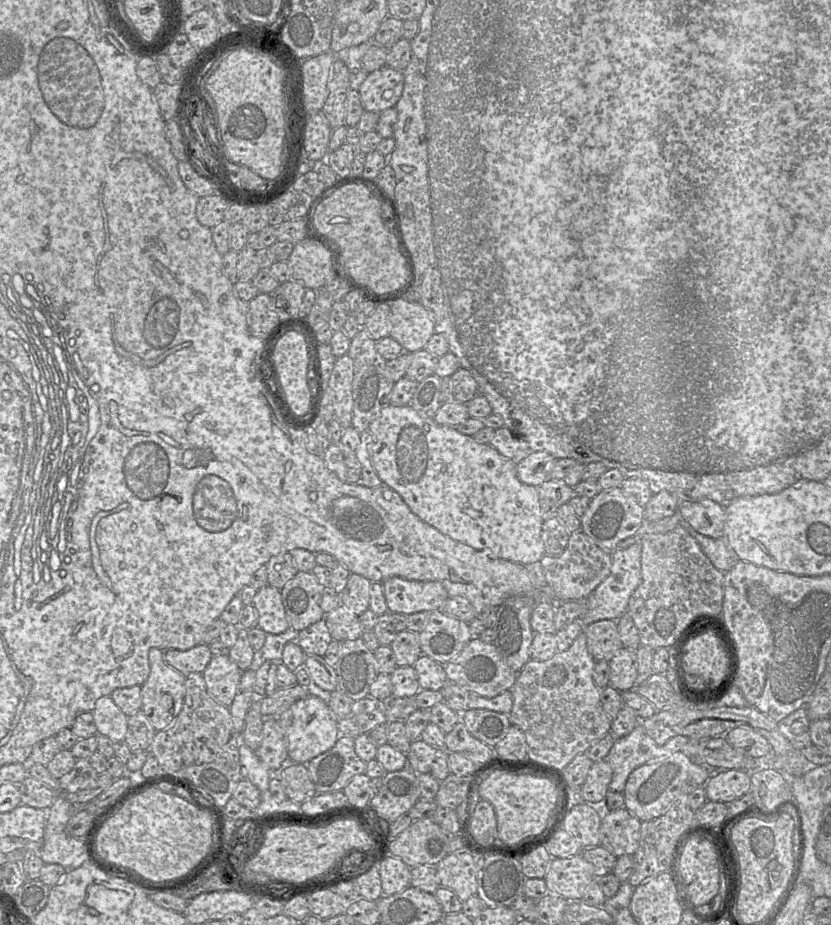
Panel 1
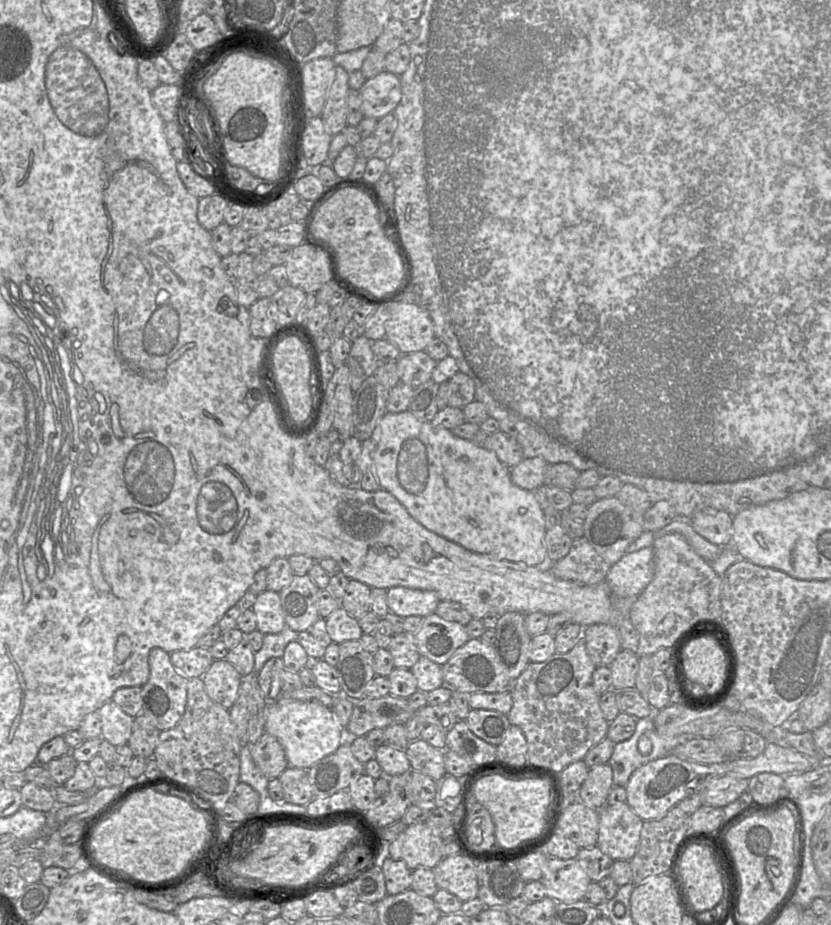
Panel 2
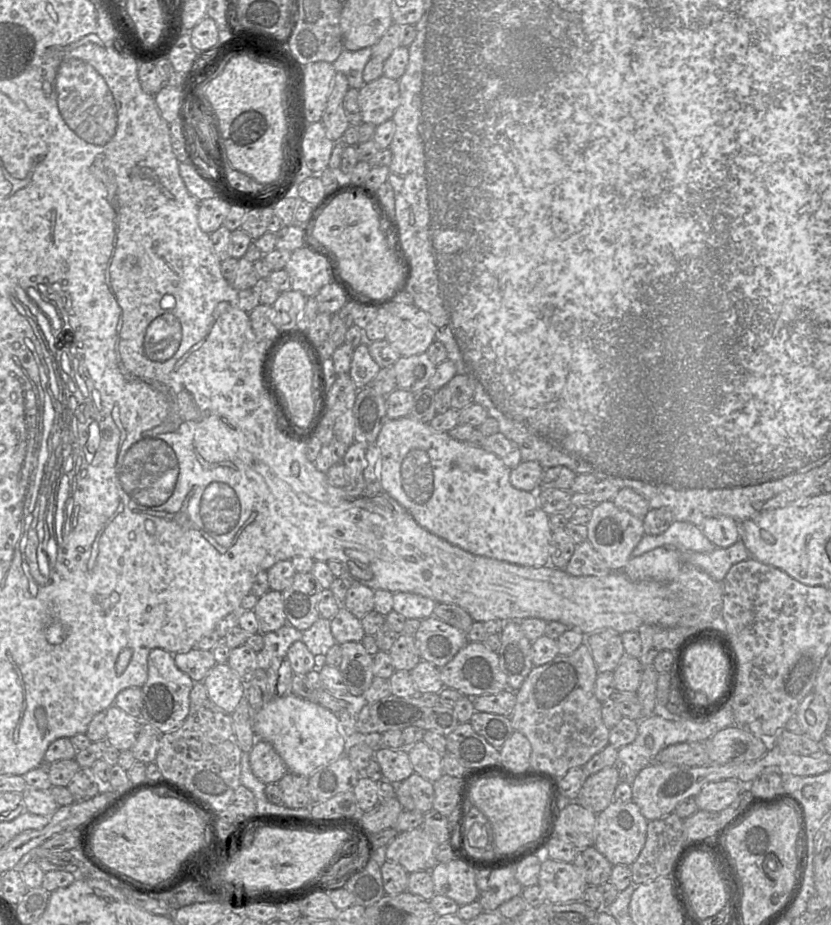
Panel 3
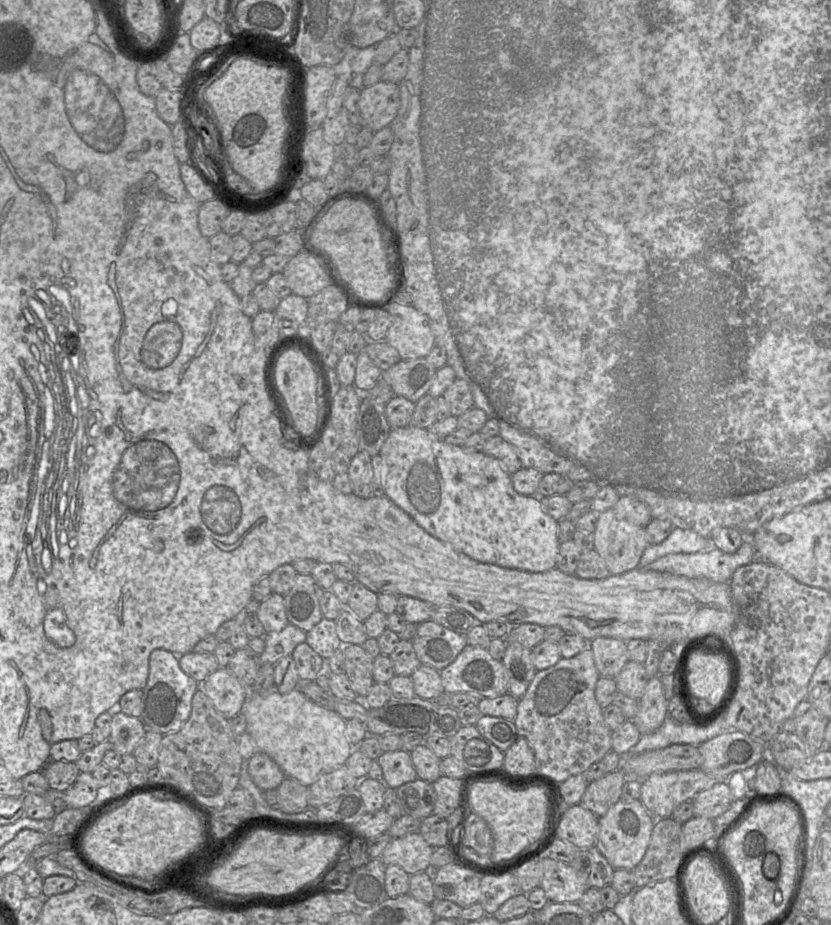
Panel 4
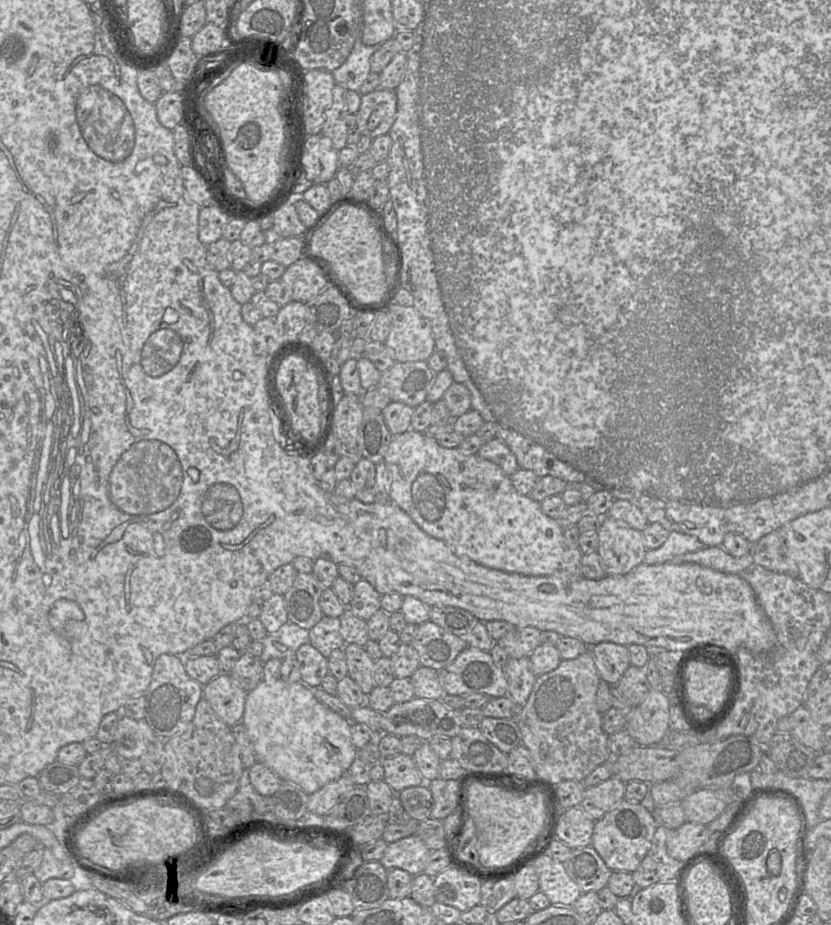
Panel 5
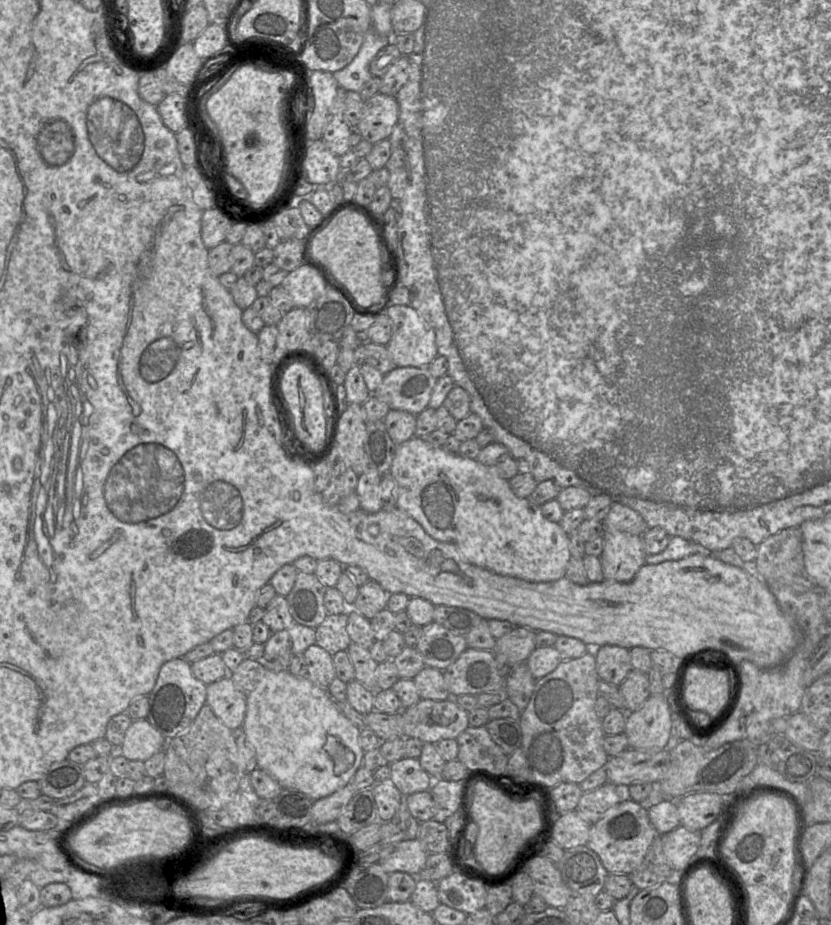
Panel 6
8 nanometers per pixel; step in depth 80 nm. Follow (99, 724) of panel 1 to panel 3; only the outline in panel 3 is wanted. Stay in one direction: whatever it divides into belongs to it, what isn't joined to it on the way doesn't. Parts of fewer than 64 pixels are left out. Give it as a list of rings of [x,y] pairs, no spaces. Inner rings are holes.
[[[112,705],[105,711],[106,741],[119,751],[134,745],[140,730],[140,718],[134,718]]]

